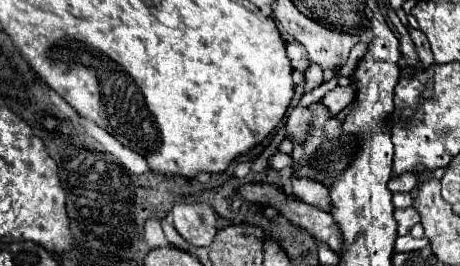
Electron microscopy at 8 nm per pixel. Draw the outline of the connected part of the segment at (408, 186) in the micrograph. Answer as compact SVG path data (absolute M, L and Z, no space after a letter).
M405 172L401 177L397 177L397 179L391 179L389 181L389 189L393 191L393 193L397 193L397 191L403 191L403 193L410 193L417 183L416 177L414 173Z

